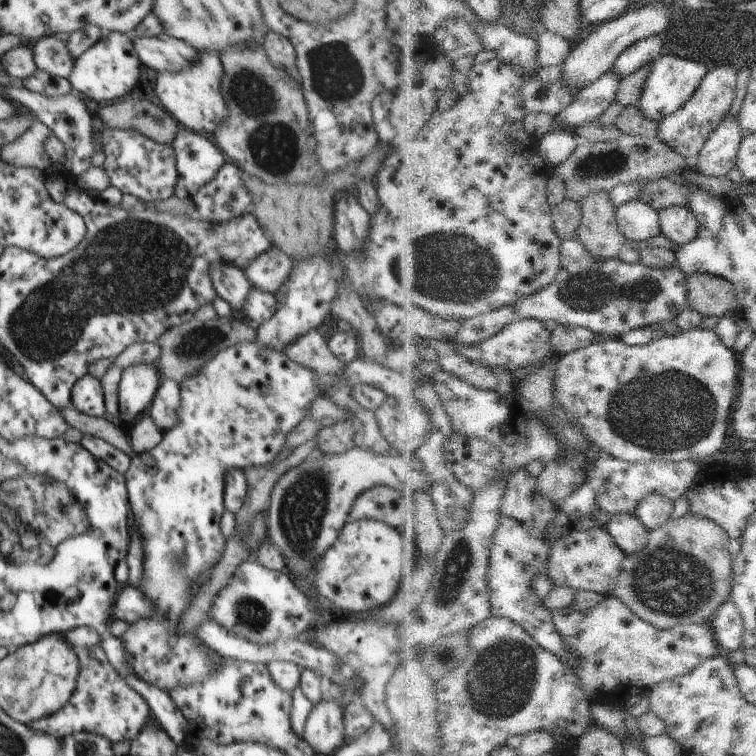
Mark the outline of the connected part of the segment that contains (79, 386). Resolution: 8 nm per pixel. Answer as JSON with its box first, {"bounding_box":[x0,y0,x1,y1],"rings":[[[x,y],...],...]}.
{"bounding_box":[71,374,106,417],"rings":[[[89,374],[74,383],[71,401],[74,408],[81,413],[91,417],[106,417],[105,396],[101,382]]]}

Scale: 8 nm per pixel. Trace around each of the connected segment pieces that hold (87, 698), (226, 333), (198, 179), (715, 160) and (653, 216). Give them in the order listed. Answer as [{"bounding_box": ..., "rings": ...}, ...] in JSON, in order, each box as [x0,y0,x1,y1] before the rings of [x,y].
[{"bounding_box":[30,646,151,743],"rings":[[[100,646],[77,651],[80,674],[70,700],[58,712],[34,721],[30,726],[37,731],[63,738],[66,735],[87,732],[102,735],[112,743],[135,739],[149,722],[151,708],[144,698],[110,664]]]},{"bounding_box":[154,316,254,385],"rings":[[[193,316],[190,320],[170,327],[170,330],[161,334],[156,341],[161,353],[154,365],[160,372],[161,380],[170,379],[180,385],[183,380],[201,371],[203,365],[213,359],[219,351],[234,346],[234,342],[248,342],[248,340],[254,340],[254,330],[248,328],[246,322],[240,324],[240,322],[232,322],[230,319],[221,319],[218,316],[202,322]]]},{"bounding_box":[171,126,227,200],"rings":[[[184,126],[178,128],[171,144],[176,155],[177,166],[174,195],[180,200],[192,199],[202,185],[210,183],[227,160],[223,151],[206,136]]]},{"bounding_box":[698,115,745,176],"rings":[[[731,115],[713,132],[706,146],[698,156],[699,170],[708,176],[728,176],[739,166],[741,144],[745,141],[739,117]]]},{"bounding_box":[617,198,663,242],"rings":[[[644,198],[623,204],[617,210],[617,219],[628,240],[644,242],[663,234],[661,211],[655,210]]]}]

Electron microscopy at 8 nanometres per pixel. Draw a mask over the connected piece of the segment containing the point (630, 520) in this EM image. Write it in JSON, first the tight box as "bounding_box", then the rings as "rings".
{"bounding_box":[607,514,650,556],"rings":[[[616,514],[607,528],[628,556],[640,554],[650,544],[650,531],[637,514]]]}

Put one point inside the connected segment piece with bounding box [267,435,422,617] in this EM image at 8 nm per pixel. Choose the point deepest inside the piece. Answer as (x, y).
(310, 503)

